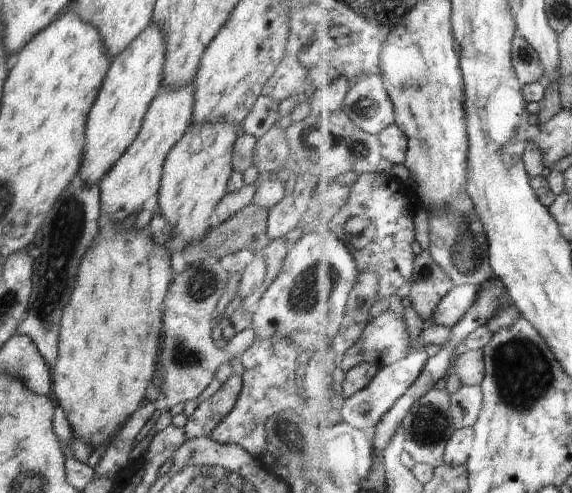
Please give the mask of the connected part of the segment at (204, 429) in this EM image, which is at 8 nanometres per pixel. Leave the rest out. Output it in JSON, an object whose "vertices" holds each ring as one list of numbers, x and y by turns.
{"vertices":[[233,374,230,379,226,379,220,389,209,399,200,403,194,413,188,417,188,423,183,427,186,431,186,440,199,436,210,436,214,427,232,411,241,390,240,376]]}

